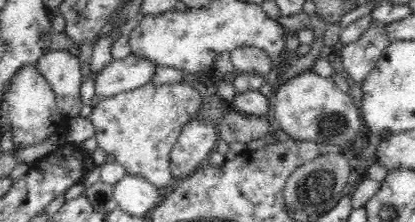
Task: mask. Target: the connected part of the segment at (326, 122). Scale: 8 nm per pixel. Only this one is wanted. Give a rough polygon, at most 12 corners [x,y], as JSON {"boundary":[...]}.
{"boundary":[[311,70],[280,85],[275,126],[345,148],[364,126],[353,98]]}

